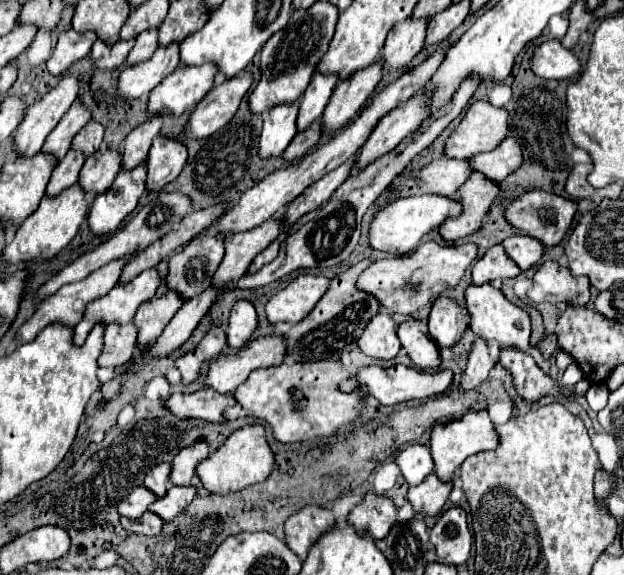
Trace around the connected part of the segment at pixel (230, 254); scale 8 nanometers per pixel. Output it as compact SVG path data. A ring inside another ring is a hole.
M267 220L263 222L263 226L257 226L255 230L239 232L231 240L227 240L225 258L215 272L211 286L219 286L219 290L223 292L225 288L231 288L231 282L247 274L247 268L253 262L253 258L261 250L265 250L279 234L281 234L279 220Z

